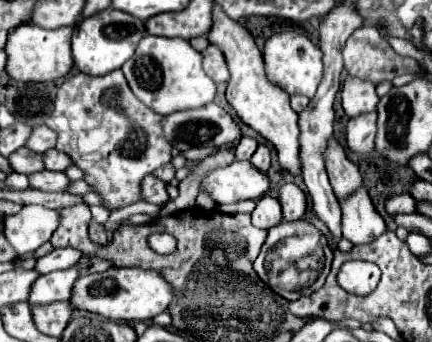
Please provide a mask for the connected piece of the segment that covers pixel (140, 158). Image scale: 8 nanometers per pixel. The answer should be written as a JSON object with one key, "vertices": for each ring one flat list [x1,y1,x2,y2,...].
{"vertices":[[118,69,118,71,112,71,102,77,78,73,74,77,66,79,62,83,62,87,58,89,58,95,54,101,54,111,48,117,46,125,58,133,56,149,68,153,74,159,74,163,82,171,88,173,86,183,90,183,98,191,98,195,106,201,106,209,114,211,128,203,140,201,142,199,140,183,142,183,144,175,170,163,172,145,168,145,168,141,162,133,162,125,160,125,162,119,164,119,164,115,160,115,160,113,156,115,156,111,148,109,140,99,136,99,136,95,130,91,130,87,124,79,124,73]]}

